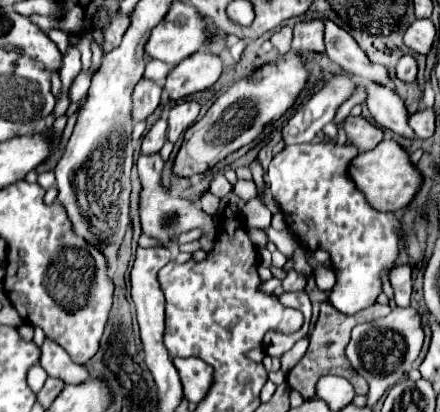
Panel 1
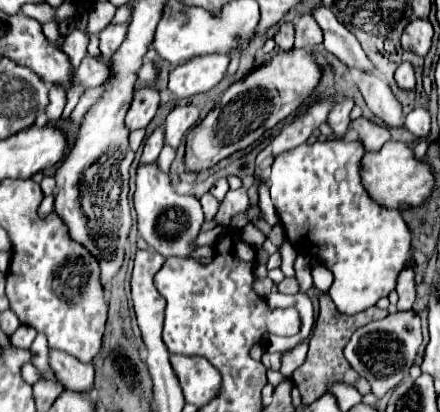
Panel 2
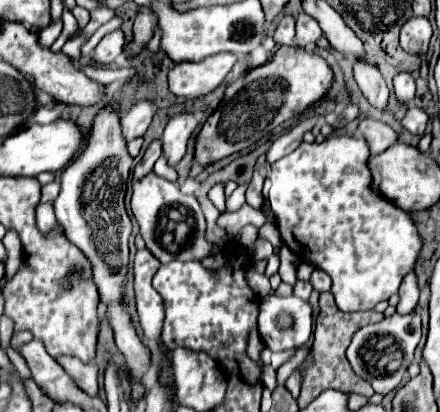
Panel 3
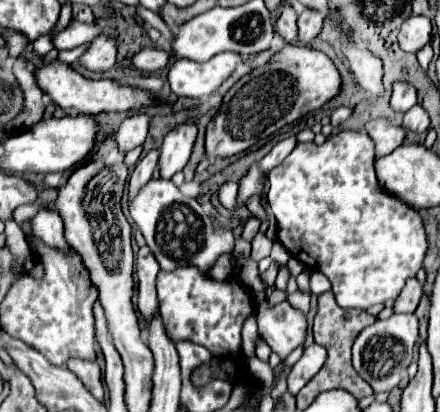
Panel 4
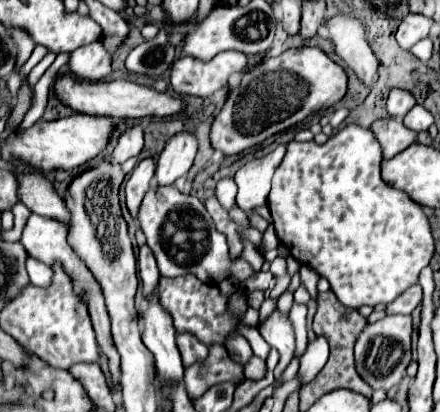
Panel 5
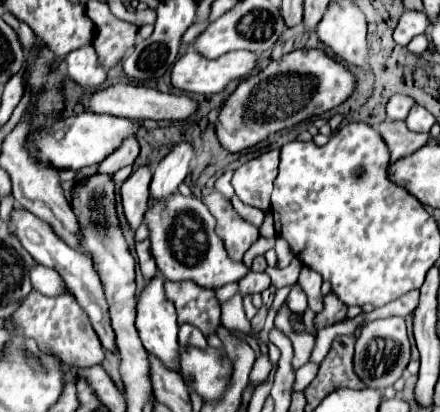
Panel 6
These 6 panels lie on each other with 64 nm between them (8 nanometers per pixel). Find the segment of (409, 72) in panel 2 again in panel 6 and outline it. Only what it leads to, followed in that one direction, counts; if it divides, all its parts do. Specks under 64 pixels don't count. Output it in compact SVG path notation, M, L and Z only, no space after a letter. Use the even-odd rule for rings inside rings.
M394 94L390 100L388 100L388 106L386 106L386 112L388 112L388 118L390 120L406 120L410 108L414 106L416 102L408 96L402 96L402 94Z

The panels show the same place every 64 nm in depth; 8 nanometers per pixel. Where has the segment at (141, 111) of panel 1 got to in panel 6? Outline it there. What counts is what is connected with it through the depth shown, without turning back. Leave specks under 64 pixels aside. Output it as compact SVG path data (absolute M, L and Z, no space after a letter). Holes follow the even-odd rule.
M130 136L126 138L118 150L114 150L100 166L98 166L98 172L104 172L104 174L114 174L116 170L120 170L122 166L126 164L132 164L136 160L140 152L140 144L138 144L138 138L136 136Z

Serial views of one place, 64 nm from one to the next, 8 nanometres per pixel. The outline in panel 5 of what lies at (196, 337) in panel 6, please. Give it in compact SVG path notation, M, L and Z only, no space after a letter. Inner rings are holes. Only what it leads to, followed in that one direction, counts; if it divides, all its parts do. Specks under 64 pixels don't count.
M180 334L176 338L176 344L178 344L178 350L182 354L184 368L188 368L196 360L204 360L208 356L208 348L204 344L200 344L192 334Z

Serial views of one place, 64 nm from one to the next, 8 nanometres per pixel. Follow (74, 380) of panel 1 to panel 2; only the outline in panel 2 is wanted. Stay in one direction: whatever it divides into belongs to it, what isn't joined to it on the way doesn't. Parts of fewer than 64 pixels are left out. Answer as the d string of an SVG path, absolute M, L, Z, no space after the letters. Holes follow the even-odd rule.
M50 350L50 368L56 376L56 380L60 380L64 384L64 388L70 390L84 390L90 392L94 388L94 366L92 364L84 364L80 360L76 360L74 356L62 352L62 350Z

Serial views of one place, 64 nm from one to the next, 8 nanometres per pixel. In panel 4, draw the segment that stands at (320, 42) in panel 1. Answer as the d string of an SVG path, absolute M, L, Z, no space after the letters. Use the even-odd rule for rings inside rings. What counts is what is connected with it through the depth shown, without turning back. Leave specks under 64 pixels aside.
M302 10L298 16L298 42L310 44L322 30L322 16L312 10Z

